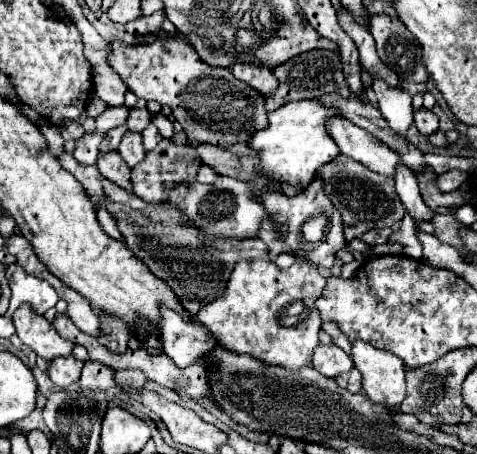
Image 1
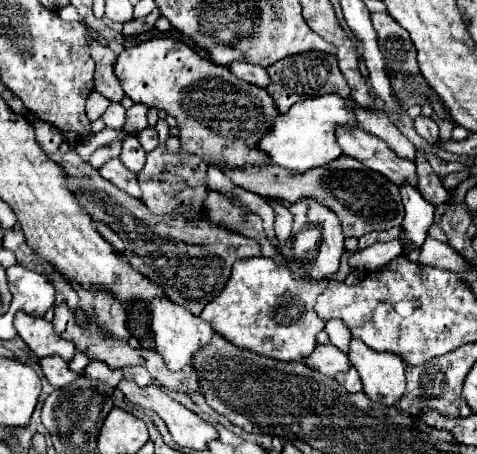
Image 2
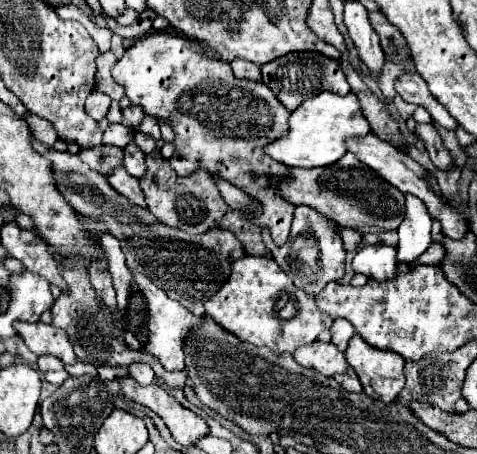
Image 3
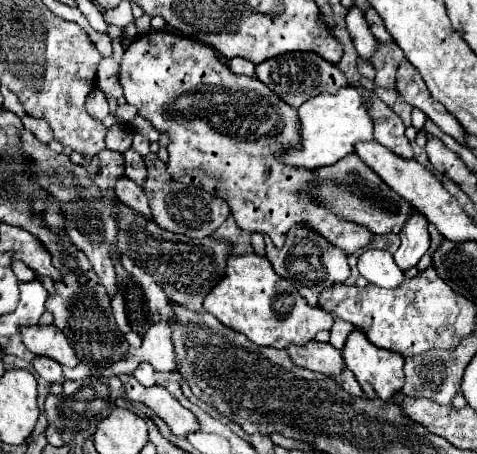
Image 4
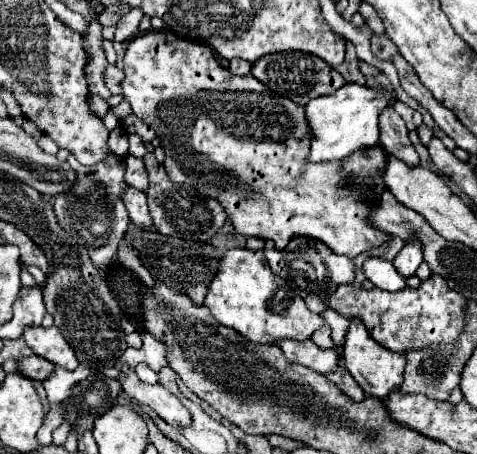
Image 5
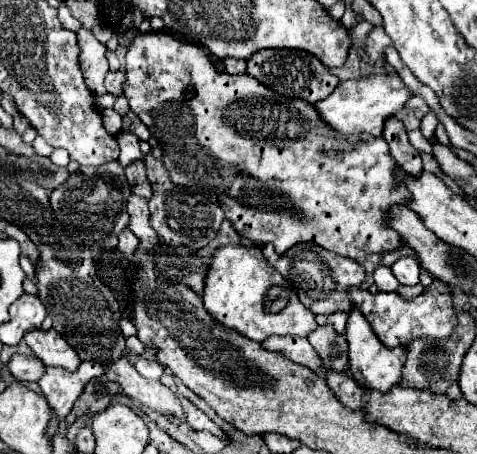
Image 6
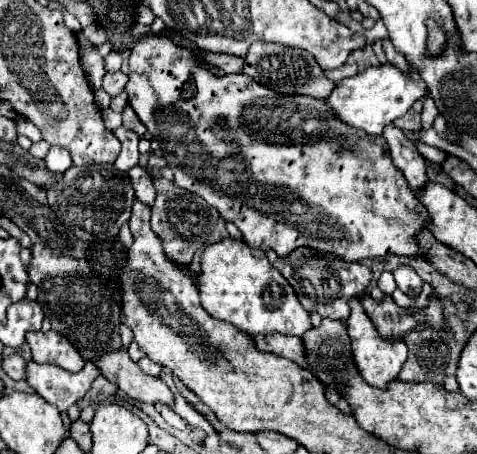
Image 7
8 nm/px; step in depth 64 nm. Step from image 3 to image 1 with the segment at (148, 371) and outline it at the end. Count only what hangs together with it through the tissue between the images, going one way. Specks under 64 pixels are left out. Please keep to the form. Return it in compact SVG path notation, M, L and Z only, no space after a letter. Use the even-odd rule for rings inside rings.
M126 368L126 370L118 370L118 372L116 372L116 382L118 382L118 386L142 388L144 382L146 382L146 376L144 376L144 372L140 372L140 370Z

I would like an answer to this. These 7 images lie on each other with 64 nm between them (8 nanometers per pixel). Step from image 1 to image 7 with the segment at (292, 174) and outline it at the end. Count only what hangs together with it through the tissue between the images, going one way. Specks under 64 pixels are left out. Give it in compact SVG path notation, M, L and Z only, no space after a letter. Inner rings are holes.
M384 62L378 66L368 66L364 72L344 78L336 84L332 94L326 98L336 116L354 128L364 128L368 134L382 134L384 126L392 124L396 118L402 118L416 100L424 96L424 82L420 80L416 68L408 64L408 76L398 66Z

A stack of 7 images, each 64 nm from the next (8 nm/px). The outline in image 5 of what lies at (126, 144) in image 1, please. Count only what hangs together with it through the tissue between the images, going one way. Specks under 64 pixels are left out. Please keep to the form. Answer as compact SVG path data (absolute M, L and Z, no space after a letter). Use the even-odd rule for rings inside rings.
M126 156L126 184L140 192L148 190L148 174L146 174L142 158Z

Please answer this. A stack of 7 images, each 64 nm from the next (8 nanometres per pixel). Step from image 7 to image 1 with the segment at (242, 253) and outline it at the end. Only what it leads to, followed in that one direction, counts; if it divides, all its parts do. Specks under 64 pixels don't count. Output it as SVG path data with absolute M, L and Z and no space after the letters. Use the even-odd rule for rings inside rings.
M306 258L288 270L278 268L272 260L240 260L232 270L224 294L200 308L196 320L228 350L298 370L312 362L312 352L320 344L318 332L322 320L314 302L320 298L324 284L326 278Z

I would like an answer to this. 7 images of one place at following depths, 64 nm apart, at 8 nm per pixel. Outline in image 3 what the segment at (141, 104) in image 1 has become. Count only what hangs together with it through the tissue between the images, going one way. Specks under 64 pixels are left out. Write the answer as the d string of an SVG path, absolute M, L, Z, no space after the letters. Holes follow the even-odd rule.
M128 106L122 110L122 124L130 130L138 130L142 118L144 118L144 112L138 106Z

